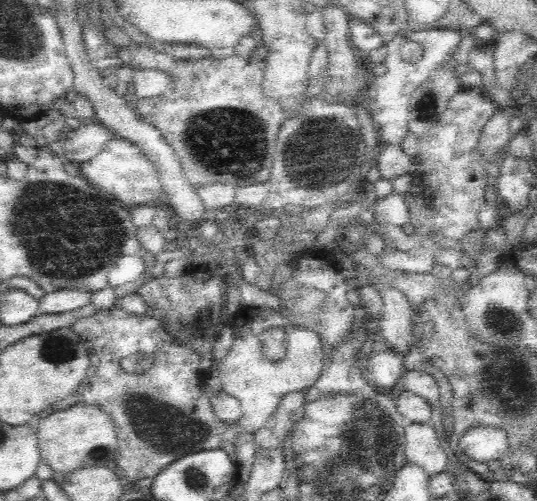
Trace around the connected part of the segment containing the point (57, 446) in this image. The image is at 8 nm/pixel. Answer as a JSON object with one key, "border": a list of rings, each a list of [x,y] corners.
{"border":[[[75,403],[66,409],[49,410],[34,423],[40,460],[54,472],[67,475],[79,468],[106,466],[114,470],[119,478],[123,478],[124,472],[115,460],[118,447],[115,425],[111,417],[100,408]]]}

